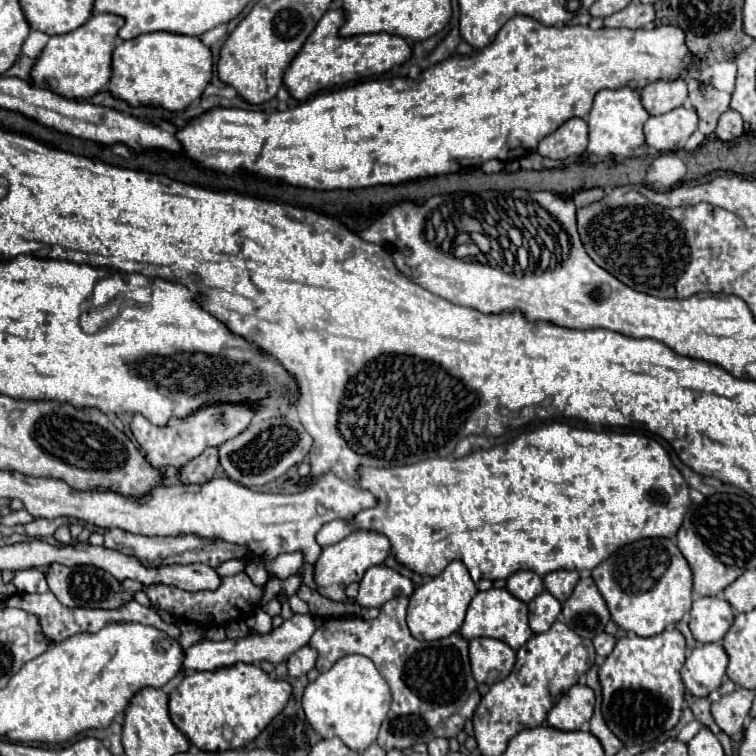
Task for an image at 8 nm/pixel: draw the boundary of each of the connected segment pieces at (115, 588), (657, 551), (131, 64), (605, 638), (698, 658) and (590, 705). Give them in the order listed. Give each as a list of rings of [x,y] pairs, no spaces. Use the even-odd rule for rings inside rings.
[[[52,563],[48,573],[48,587],[50,591],[58,597],[58,601],[66,607],[94,607],[94,609],[118,609],[126,601],[132,599],[136,591],[142,589],[142,583],[126,579],[126,581],[116,581],[110,573],[90,567],[90,565],[76,565],[76,567],[66,567],[60,563]]]
[[[650,537],[620,547],[604,563],[592,569],[592,577],[606,599],[612,621],[640,637],[654,637],[668,625],[678,623],[692,607],[694,577],[680,553],[676,539]]]
[[[144,33],[136,39],[122,41],[114,47],[112,53],[112,77],[108,83],[108,91],[112,97],[126,101],[130,107],[162,107],[166,111],[182,111],[192,101],[196,101],[204,87],[210,83],[212,77],[212,53],[208,47],[202,45],[200,37],[188,35],[174,35],[174,33]]]
[[[600,633],[600,635],[596,635],[592,639],[592,643],[594,643],[594,649],[596,649],[596,655],[598,657],[606,657],[606,655],[612,653],[616,639],[612,635],[608,635],[608,633]]]
[[[720,643],[698,645],[682,667],[682,681],[694,697],[708,697],[718,689],[728,665],[728,655]]]
[[[576,683],[548,713],[548,725],[562,731],[576,731],[586,725],[594,713],[596,695],[588,685]]]

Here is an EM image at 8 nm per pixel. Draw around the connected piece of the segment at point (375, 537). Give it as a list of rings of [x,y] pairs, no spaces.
[[[362,529],[352,531],[346,539],[322,549],[320,559],[314,565],[314,583],[318,587],[330,587],[330,585],[348,587],[350,583],[360,581],[368,567],[384,563],[388,553],[390,553],[390,541],[384,535],[376,531],[362,531]]]

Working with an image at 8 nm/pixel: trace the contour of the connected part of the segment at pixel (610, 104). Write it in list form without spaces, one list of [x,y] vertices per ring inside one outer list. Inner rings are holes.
[[[602,89],[596,93],[594,97],[594,107],[586,119],[588,123],[588,133],[590,133],[590,141],[588,141],[588,155],[592,157],[634,157],[638,153],[638,149],[644,147],[644,133],[642,127],[648,121],[648,113],[642,107],[640,95],[634,89]]]

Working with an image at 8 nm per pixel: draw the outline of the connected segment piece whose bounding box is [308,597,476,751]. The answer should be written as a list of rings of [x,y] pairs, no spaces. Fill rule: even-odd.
[[[394,597],[380,607],[380,615],[376,619],[324,619],[318,623],[318,629],[308,643],[318,653],[316,667],[320,673],[328,671],[340,657],[360,653],[372,659],[376,669],[388,681],[392,707],[376,741],[384,751],[404,751],[416,743],[432,741],[438,725],[456,713],[476,689],[476,681],[470,671],[468,641],[460,633],[438,641],[414,639],[406,625],[406,607],[408,597]]]

